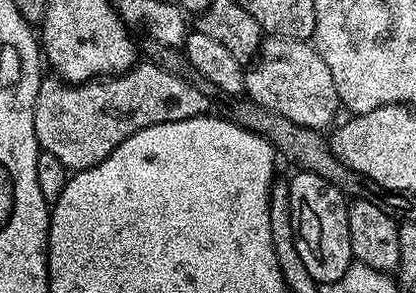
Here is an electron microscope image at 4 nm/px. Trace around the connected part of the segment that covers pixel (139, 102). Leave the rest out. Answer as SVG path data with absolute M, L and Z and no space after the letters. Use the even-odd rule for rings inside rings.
M151 62L137 63L135 66L129 68L128 71L121 72L118 76L89 80L86 84L70 84L59 78L51 79L52 80L44 78L40 81L40 93L36 99L36 105L34 106L34 134L38 138L41 149L50 154L54 154L54 158L58 158L58 162L62 162L62 166L71 170L73 173L78 173L87 168L98 166L114 151L114 149L116 149L116 147L118 147L119 144L126 142L126 138L130 138L138 130L146 130L146 126L158 126L162 122L178 122L186 118L202 116L209 111L208 106L210 106L210 100L206 94L202 94L197 87L192 86L190 82L184 81L182 78L178 78L172 73L168 73L166 69L162 69Z

